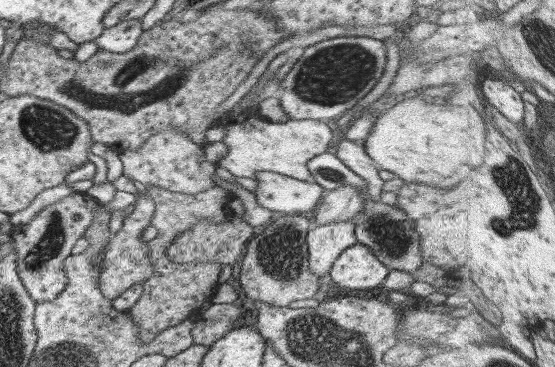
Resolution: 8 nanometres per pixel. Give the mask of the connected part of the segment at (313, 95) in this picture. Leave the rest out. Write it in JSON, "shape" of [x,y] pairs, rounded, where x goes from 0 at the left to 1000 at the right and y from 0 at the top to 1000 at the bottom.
{"shape":[[[602,101],[550,128],[528,185],[503,223],[501,272],[524,327],[560,324],[595,332],[654,267],[683,218],[692,193],[694,114],[668,101]]]}

